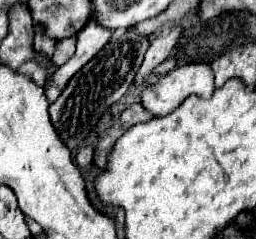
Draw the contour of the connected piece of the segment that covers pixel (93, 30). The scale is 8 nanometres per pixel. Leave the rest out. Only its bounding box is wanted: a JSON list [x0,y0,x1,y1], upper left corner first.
[45,20,113,100]

